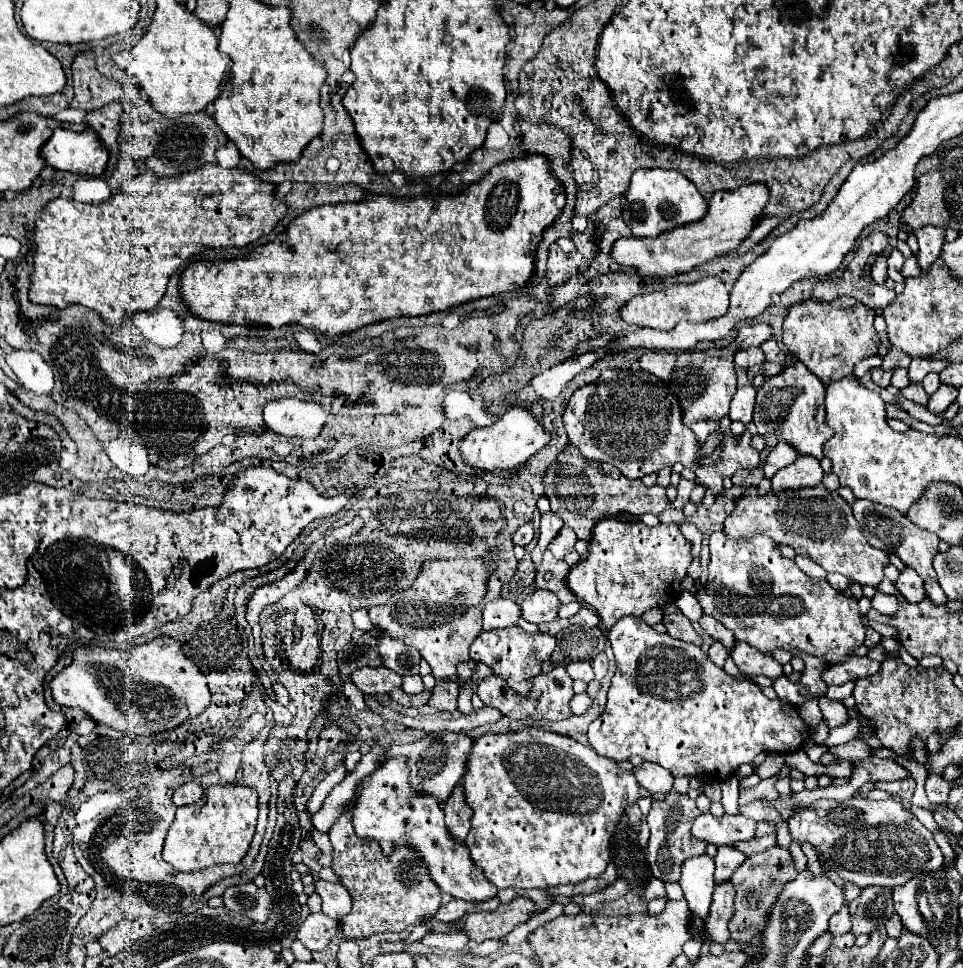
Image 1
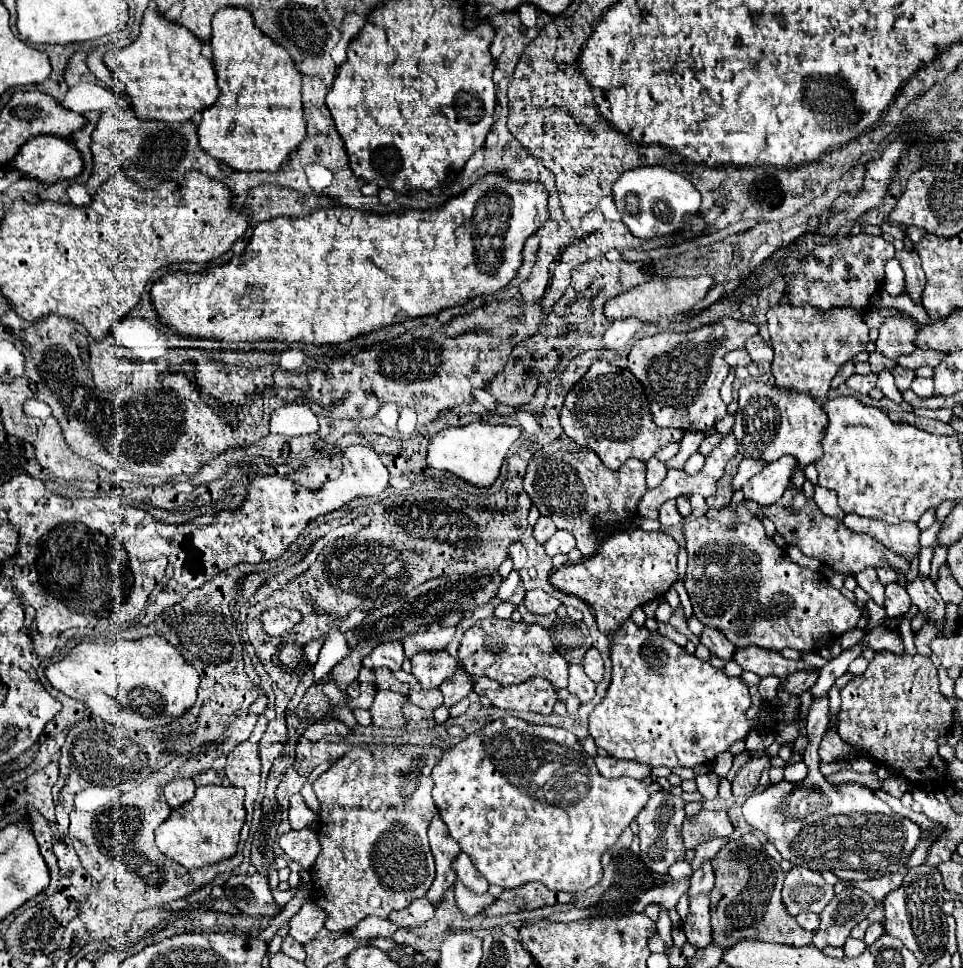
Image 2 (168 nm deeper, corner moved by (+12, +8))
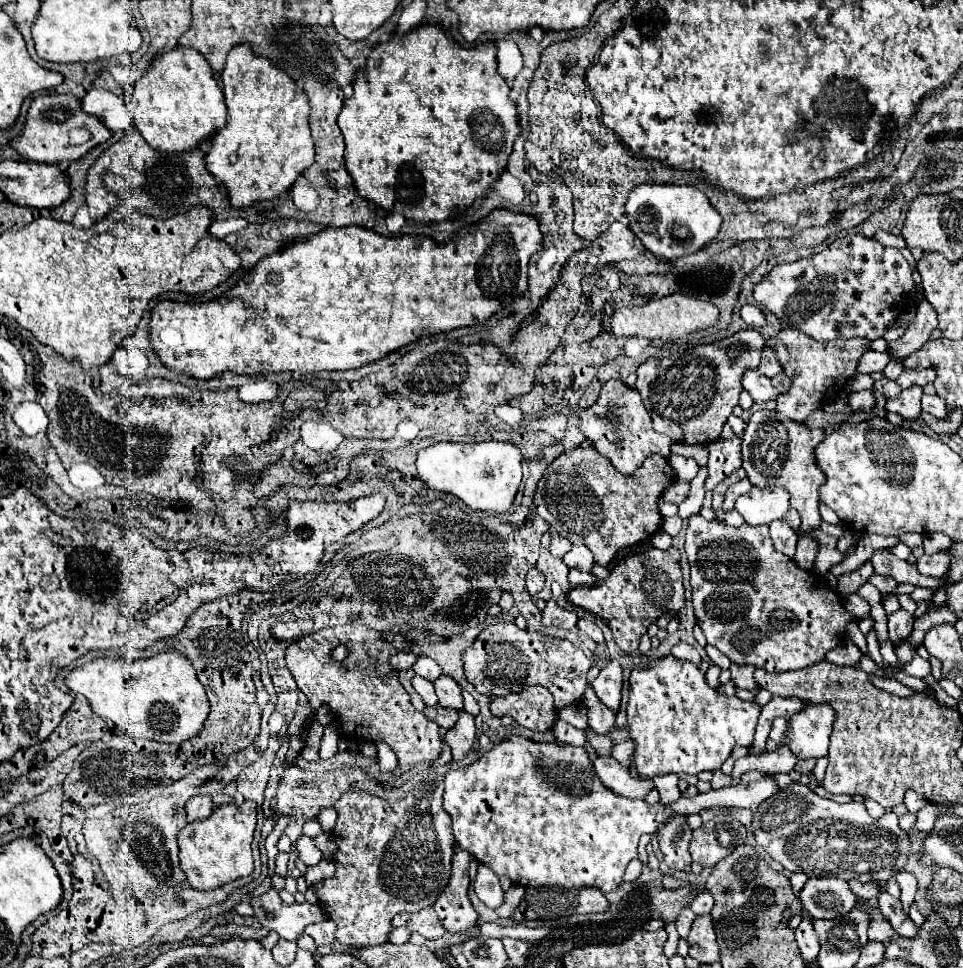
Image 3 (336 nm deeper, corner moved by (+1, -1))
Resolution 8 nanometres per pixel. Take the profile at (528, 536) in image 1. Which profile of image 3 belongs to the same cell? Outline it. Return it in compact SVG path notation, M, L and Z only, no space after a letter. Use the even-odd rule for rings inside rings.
M532 567L532 569L528 571L528 575L526 575L526 585L528 585L528 591L530 591L532 595L536 595L536 593L542 589L544 577L542 577L542 573L540 573L536 567Z

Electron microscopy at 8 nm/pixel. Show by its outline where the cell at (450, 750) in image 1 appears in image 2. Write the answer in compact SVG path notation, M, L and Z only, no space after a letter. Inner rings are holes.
M417 746L381 750L375 756L373 752L351 748L313 782L313 790L321 800L321 828L317 828L321 852L311 868L313 902L325 910L325 928L329 932L351 932L363 918L387 918L393 910L403 910L427 894L435 878L427 828L437 814L431 798L431 770L439 762L439 754L441 750L437 748Z

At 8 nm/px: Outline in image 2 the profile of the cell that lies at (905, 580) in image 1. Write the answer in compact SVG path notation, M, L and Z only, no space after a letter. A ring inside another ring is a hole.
M899 584L885 586L885 606L883 608L885 608L887 616L899 616L899 614L907 612L909 606L911 606L911 600L903 586L899 586Z

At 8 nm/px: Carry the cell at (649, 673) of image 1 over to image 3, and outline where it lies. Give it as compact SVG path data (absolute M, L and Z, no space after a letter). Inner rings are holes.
M674 655L660 657L658 661L648 659L648 665L634 667L630 673L630 701L626 707L628 733L634 741L634 753L630 761L642 777L656 777L666 773L698 775L700 771L716 771L732 755L734 747L752 745L752 733L756 731L758 715L758 703L742 701L736 695L720 693L718 687L710 687L698 665L676 659Z

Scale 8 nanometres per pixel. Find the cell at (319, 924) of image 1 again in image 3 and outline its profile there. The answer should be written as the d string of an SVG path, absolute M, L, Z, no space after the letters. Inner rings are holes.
M326 919L322 923L314 923L314 925L308 925L306 927L306 933L314 939L314 943L320 947L320 945L330 945L334 941L334 921L332 919Z

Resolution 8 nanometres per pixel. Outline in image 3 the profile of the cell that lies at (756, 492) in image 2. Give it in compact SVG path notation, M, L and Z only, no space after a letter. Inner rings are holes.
M752 487L746 495L738 497L736 509L750 525L762 525L772 523L776 519L782 519L782 515L790 509L790 495L786 489L758 489Z

